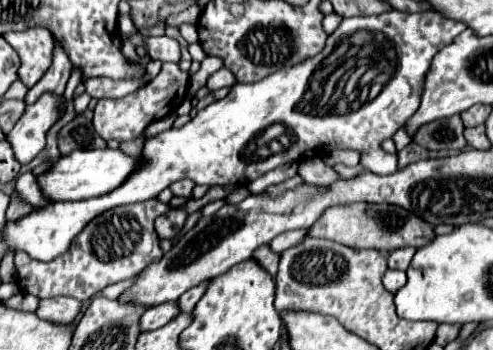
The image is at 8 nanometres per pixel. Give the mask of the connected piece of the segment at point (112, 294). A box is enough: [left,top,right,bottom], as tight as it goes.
[94,276,137,299]

